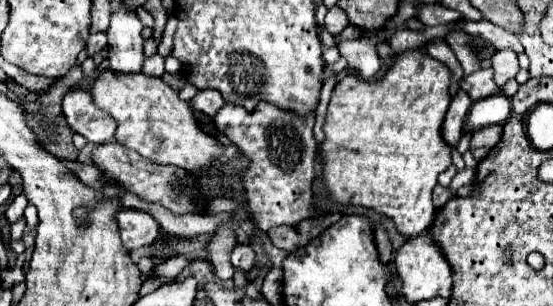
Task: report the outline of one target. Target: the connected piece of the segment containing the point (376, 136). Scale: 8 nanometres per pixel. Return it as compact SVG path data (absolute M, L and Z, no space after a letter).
M421 50L397 52L389 70L373 82L357 78L355 72L343 76L335 88L327 110L325 142L321 144L323 154L323 178L335 198L341 204L357 204L373 208L395 220L397 230L407 238L425 232L433 224L437 208L431 200L437 176L451 164L453 146L443 140L441 126L451 104L449 86L453 72L447 64L431 58Z

